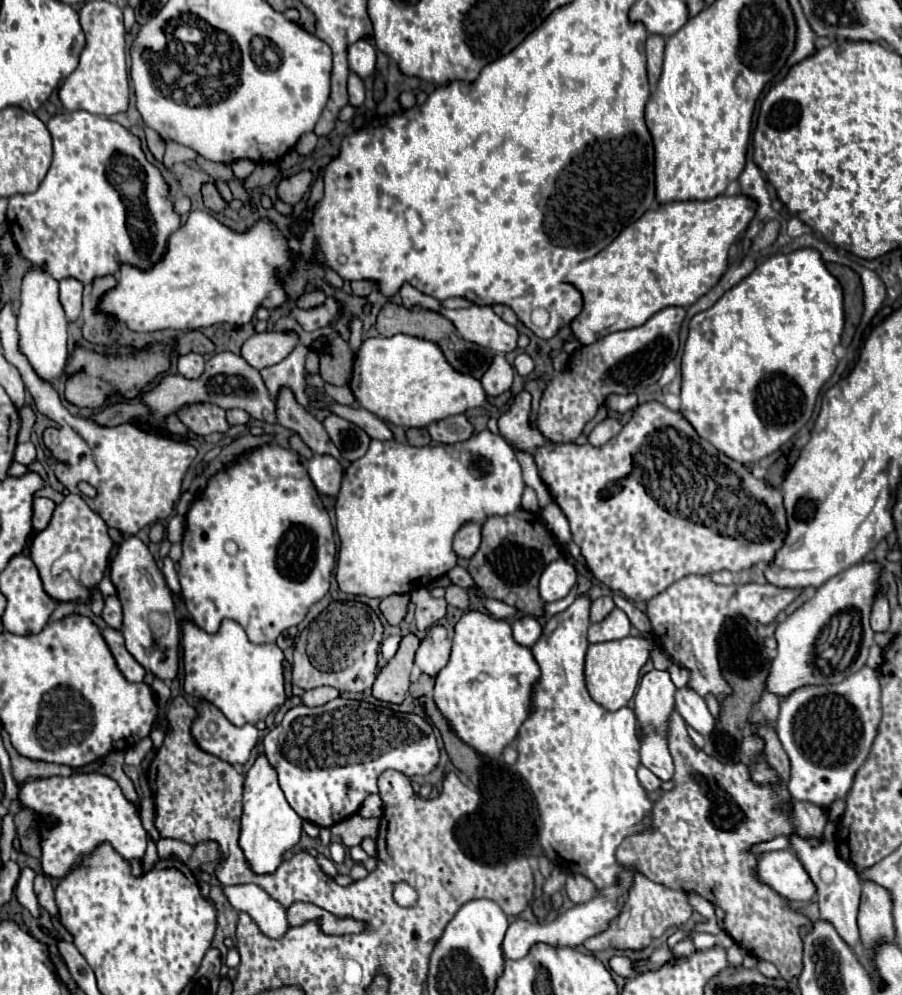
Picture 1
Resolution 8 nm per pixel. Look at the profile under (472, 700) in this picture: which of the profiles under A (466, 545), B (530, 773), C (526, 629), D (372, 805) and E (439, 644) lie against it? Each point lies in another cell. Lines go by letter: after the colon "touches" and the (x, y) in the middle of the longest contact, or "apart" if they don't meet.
A: apart
B: touches (532, 687)
C: touches (516, 640)
D: apart
E: touches (449, 654)

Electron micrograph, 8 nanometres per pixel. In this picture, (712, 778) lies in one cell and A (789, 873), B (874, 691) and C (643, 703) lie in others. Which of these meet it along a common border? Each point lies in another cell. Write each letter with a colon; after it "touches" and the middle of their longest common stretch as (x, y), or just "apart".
A: touches (766, 884)
B: touches (784, 751)
C: touches (667, 745)

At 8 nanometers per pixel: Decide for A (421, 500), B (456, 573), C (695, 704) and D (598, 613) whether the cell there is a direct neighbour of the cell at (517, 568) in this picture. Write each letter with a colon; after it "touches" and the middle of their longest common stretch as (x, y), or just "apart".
A: touches (500, 515)
B: touches (471, 576)
C: apart
D: apart

